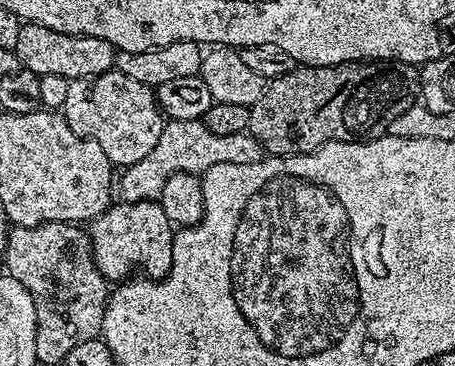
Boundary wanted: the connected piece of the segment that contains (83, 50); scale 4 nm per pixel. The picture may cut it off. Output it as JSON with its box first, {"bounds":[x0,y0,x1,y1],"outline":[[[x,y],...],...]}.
{"bounds":[16,22,116,80],"outline":[[[24,22],[22,32],[18,35],[16,58],[23,69],[40,75],[62,76],[69,80],[74,78],[97,78],[116,65],[116,47],[106,40],[98,40],[98,36],[82,36],[54,32],[54,28],[46,28],[42,24]]]}

